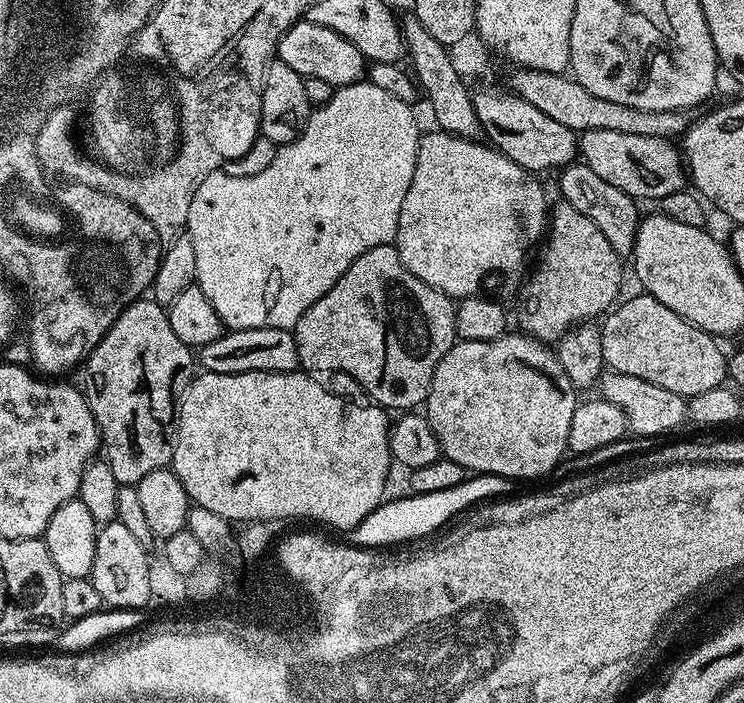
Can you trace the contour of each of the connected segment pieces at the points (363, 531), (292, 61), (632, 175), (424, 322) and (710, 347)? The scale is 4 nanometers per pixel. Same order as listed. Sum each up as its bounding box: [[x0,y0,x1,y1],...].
[[350,473,516,549],[276,18,366,89],[578,130,686,202],[294,244,458,410],[600,294,728,398]]

